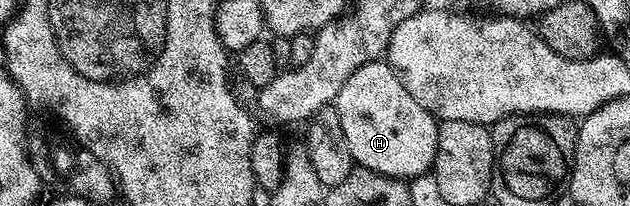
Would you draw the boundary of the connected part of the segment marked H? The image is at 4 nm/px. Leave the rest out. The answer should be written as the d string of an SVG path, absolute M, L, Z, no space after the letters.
M377 59L361 66L361 70L341 86L334 105L341 118L341 130L345 130L345 142L349 142L349 154L358 167L404 182L432 171L439 124L431 112L405 90L390 64Z

